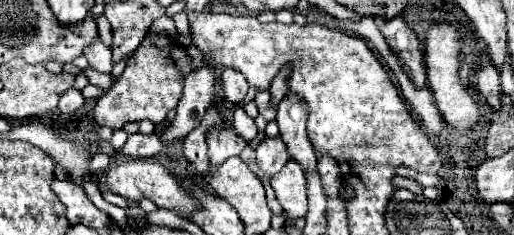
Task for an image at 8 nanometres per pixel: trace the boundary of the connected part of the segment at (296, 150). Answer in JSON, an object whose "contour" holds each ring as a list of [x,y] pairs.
{"contour":[[[288,92],[278,104],[276,122],[280,126],[280,136],[288,146],[290,156],[304,170],[310,172],[316,170],[316,154],[306,134],[306,120],[308,120],[308,104],[298,94]]]}

